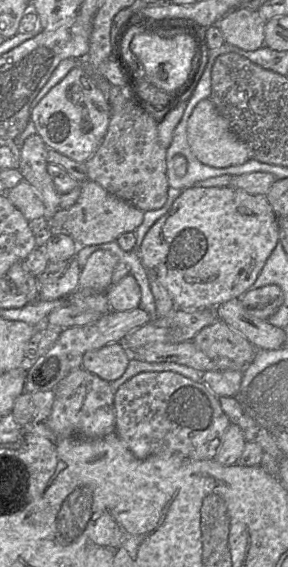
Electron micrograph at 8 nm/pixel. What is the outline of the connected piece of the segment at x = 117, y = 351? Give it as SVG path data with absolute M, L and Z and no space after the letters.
M115 342L86 352L82 358L82 367L101 379L112 382L123 375L129 361L130 351L121 342Z

